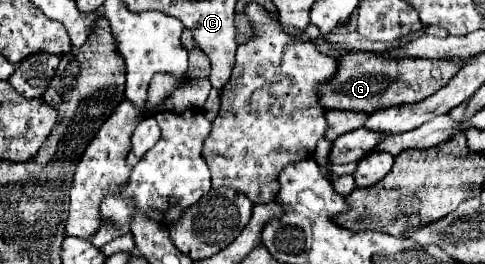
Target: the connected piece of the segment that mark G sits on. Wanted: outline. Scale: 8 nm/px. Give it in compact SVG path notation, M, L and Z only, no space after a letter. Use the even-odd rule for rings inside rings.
M362 51L348 53L338 59L336 75L320 87L320 105L324 109L350 109L372 113L390 105L418 103L428 95L434 95L440 87L456 75L462 63L454 65L446 59L384 59L378 55L366 55Z

